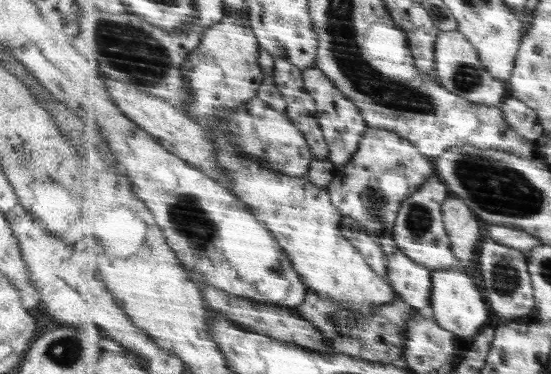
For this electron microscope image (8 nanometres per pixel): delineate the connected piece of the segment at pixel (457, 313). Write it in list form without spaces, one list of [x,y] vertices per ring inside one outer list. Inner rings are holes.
[[[461,269],[435,271],[433,275],[432,309],[437,321],[449,331],[455,332],[461,338],[471,337],[481,333],[492,317],[491,309],[485,301],[484,287],[477,287],[475,279]]]

